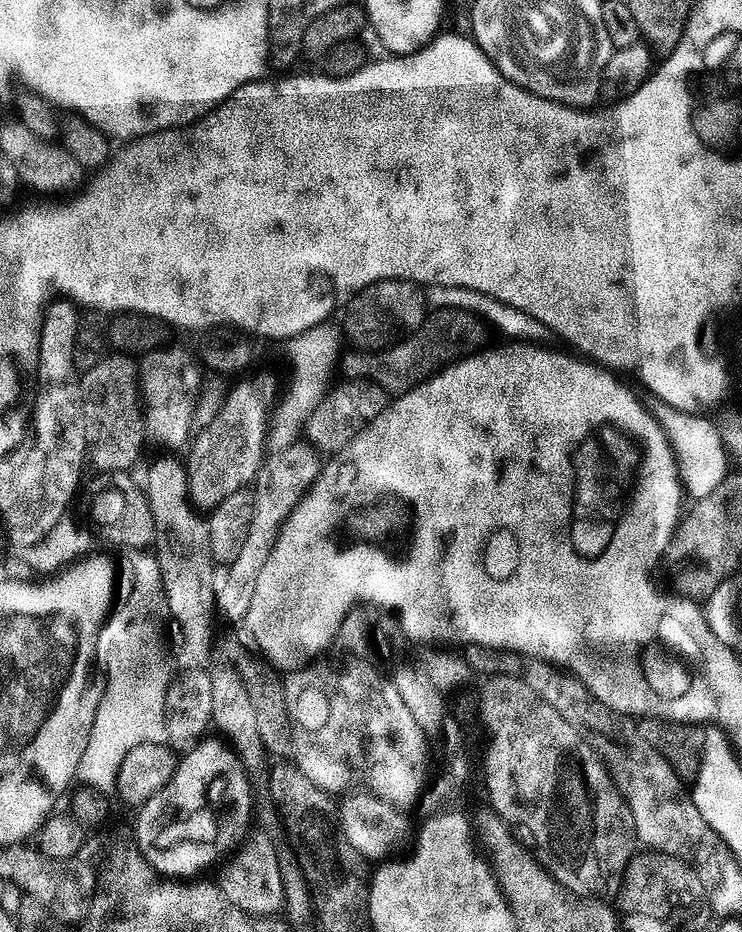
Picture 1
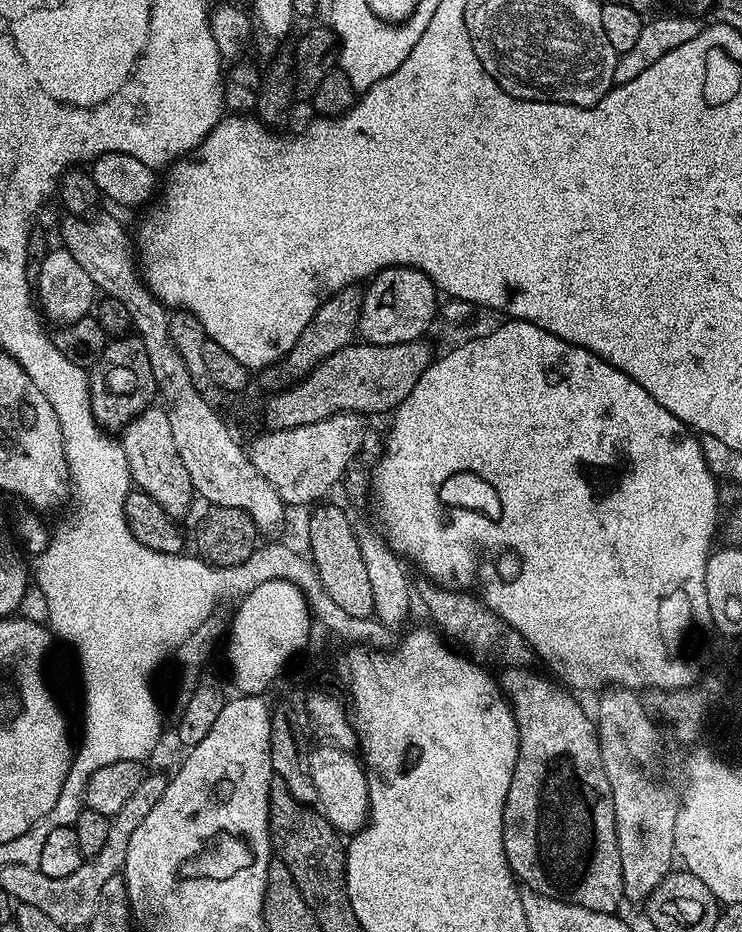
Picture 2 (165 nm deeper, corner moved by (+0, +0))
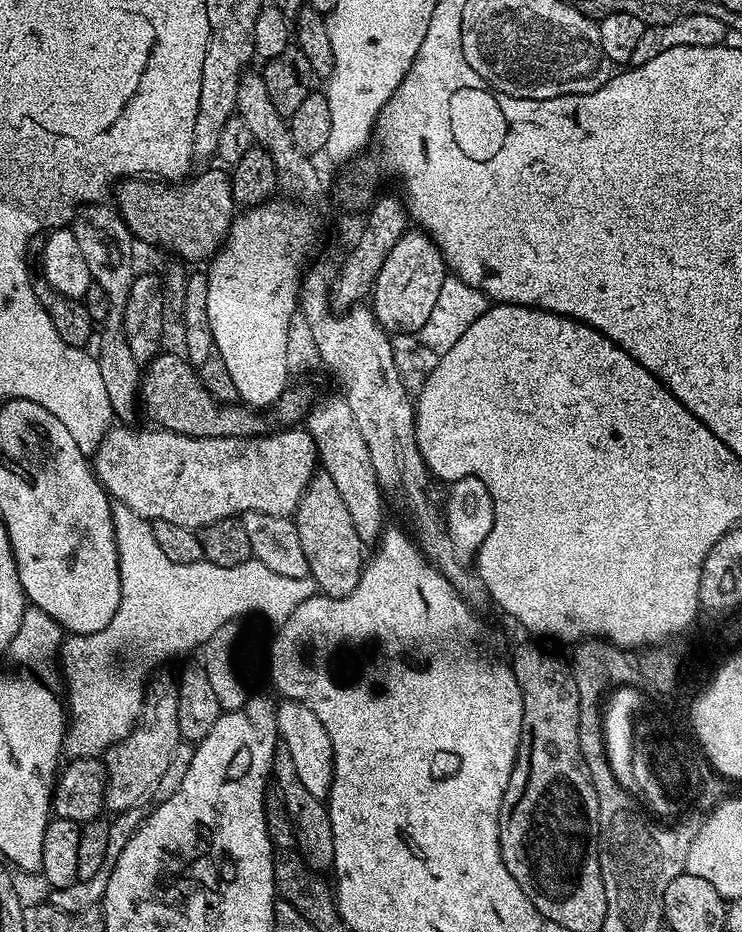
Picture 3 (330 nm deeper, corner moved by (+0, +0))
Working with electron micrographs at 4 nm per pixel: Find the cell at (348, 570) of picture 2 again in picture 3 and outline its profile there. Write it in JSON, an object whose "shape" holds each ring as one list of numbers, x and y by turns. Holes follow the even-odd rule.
{"shape":[[320,470,313,475,308,489,300,497,294,519,302,542,302,554,306,554,308,576,323,595,346,598,358,586,360,575,364,572,366,545,359,540,353,519,334,486,334,479,326,471]]}

